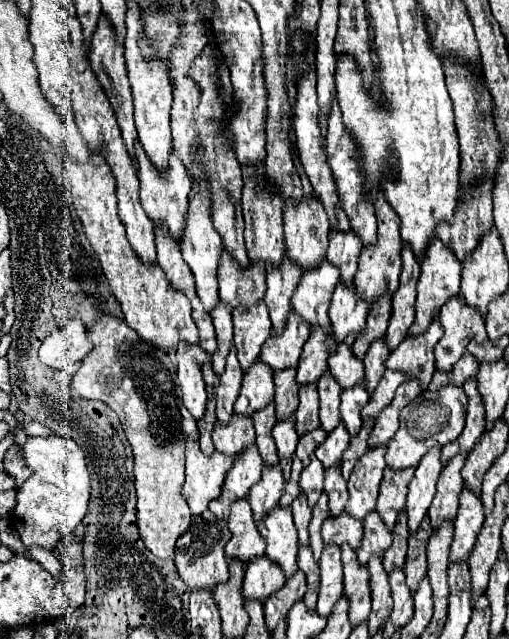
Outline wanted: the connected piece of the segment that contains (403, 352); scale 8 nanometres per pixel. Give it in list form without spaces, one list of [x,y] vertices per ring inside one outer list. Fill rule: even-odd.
[[[435,315],[423,335],[407,337],[395,351],[391,351],[391,357],[387,359],[385,367],[393,371],[403,371],[407,377],[417,377],[421,381],[421,387],[427,389],[431,375],[435,371],[433,351],[441,337],[443,327],[439,323],[439,315]]]

